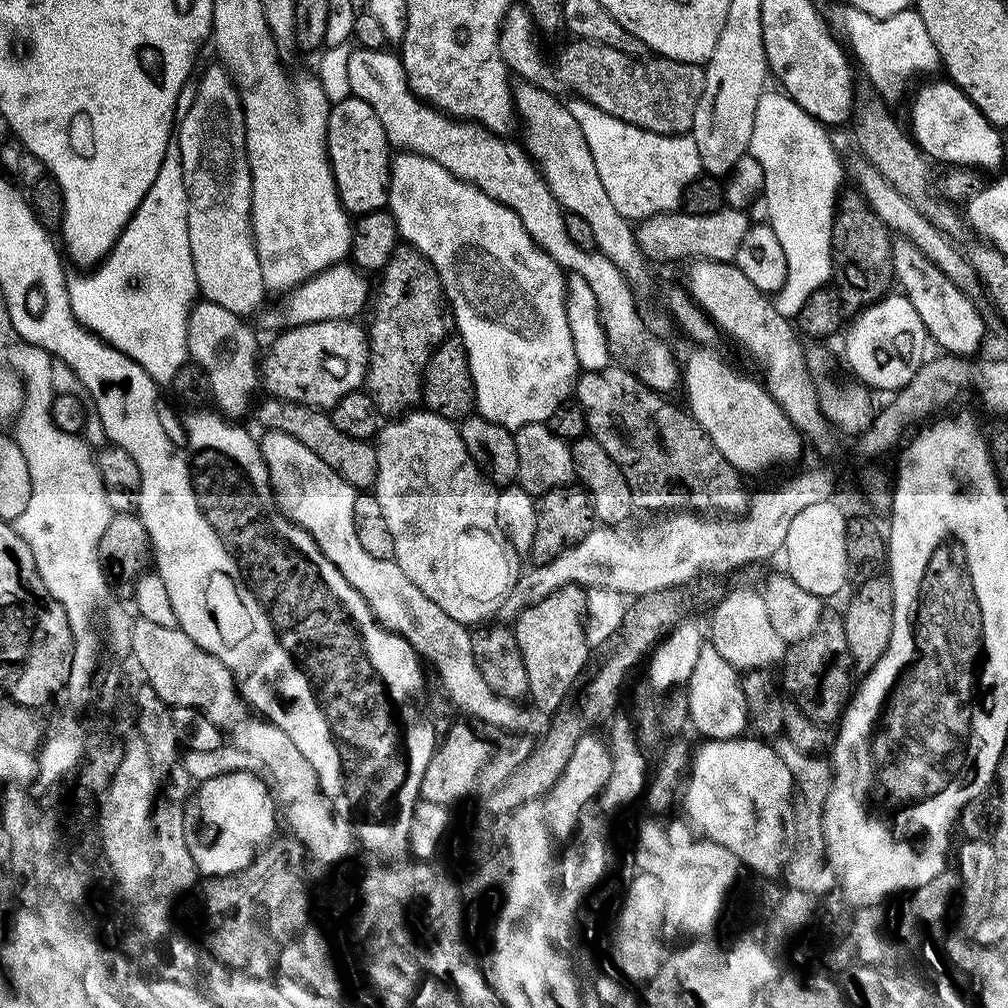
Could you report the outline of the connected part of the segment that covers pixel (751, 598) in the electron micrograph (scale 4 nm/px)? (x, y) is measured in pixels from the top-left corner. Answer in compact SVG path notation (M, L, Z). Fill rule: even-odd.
M740 588L737 592L732 592L729 596L724 596L720 600L720 605L712 612L712 640L710 647L718 650L718 654L722 654L722 658L726 658L726 662L730 662L730 666L734 666L741 673L748 674L753 670L768 670L773 666L779 665L784 659L786 645L782 638L778 638L770 618L766 618L766 606L764 605L763 595L759 591L751 592L748 588Z

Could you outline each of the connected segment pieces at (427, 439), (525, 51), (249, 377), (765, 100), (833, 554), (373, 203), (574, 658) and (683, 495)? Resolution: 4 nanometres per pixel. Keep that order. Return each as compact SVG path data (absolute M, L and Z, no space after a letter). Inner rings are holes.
M409 410L399 418L392 418L374 437L376 450L376 481L374 495L382 506L382 518L389 527L394 542L396 565L434 602L446 610L450 618L462 625L479 625L492 612L491 604L499 605L520 581L522 567L517 553L504 539L496 522L498 488L480 467L466 454L460 429L455 423L427 410Z
M518 2L513 3L502 18L498 34L498 50L502 54L504 65L508 67L509 73L513 77L520 76L516 78L523 83L533 84L561 98L567 97L567 92L573 92L571 94L573 97L593 104L598 110L627 124L645 128L646 131L654 134L682 136L691 133L694 110L698 106L698 98L702 98L702 86L704 85L704 70L701 65L663 58L635 60L632 56L622 54L605 44L596 44L593 40L577 39L573 39L572 44L566 45L553 60L547 60L539 39L541 40L541 37L526 9Z
M205 299L193 303L188 313L186 342L191 363L206 370L206 378L210 378L211 403L217 404L219 415L225 418L240 418L236 416L247 410L248 402L261 383L256 336L244 324L247 323L241 317Z
M765 90L758 98L758 110L754 110L754 134L748 150L758 160L765 175L762 203L768 207L766 222L774 234L778 234L782 254L786 254L786 282L775 293L774 303L778 314L794 318L806 302L805 294L825 287L832 279L832 219L836 217L836 201L842 191L840 183L844 180L844 172L846 176L846 168L840 165L840 156L824 133L827 132L825 125L806 114L806 110L793 102L787 92L775 91ZM820 196L828 196L824 204L820 204Z
M832 500L806 506L790 522L782 557L786 562L785 571L802 590L810 594L827 598L843 585L847 585L845 532L847 515L841 511L839 503Z
M349 95L335 101L328 110L328 162L332 167L336 188L344 211L359 218L368 212L381 211L388 202L388 173L390 171L390 145L378 114L370 102Z
M567 584L554 594L523 608L514 620L516 645L526 662L528 696L545 714L559 710L588 664L590 646L584 638L585 589Z
M609 366L598 370L597 372L581 371L576 377L574 385L574 400L580 405L582 414L586 418L586 426L588 427L587 435L598 442L598 446L602 446L602 450L606 450L606 454L610 454L610 458L614 458L614 462L618 466L618 470L622 474L622 478L626 478L626 486L630 486L630 494L632 495L632 503L637 509L649 508L652 512L664 512L669 510L691 510L696 514L724 514L720 512L737 512L743 514L748 511L750 503L750 492L744 489L741 473L736 471L734 466L730 466L730 462L726 462L726 458L722 458L722 454L709 440L708 436L698 426L698 422L683 407L675 408L671 404L671 399L665 398L661 393L656 392L653 388L647 388L637 376L627 372L626 369L619 366Z

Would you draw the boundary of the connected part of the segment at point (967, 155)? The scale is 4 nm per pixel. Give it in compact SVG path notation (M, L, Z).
M947 78L924 84L912 96L910 135L929 161L941 160L944 166L963 166L977 170L996 168L1004 160L1001 129L994 127L962 94L957 84Z

